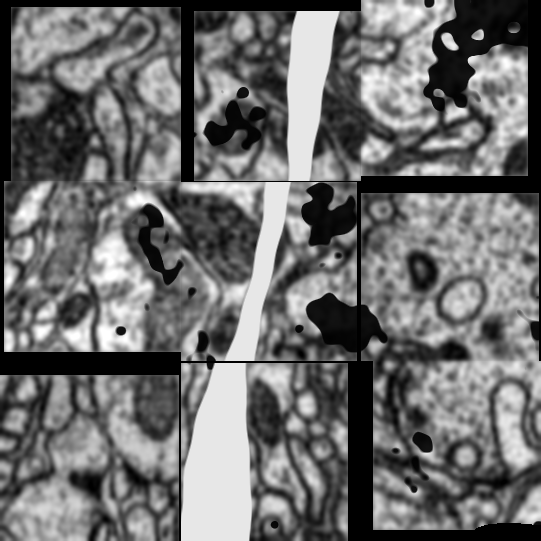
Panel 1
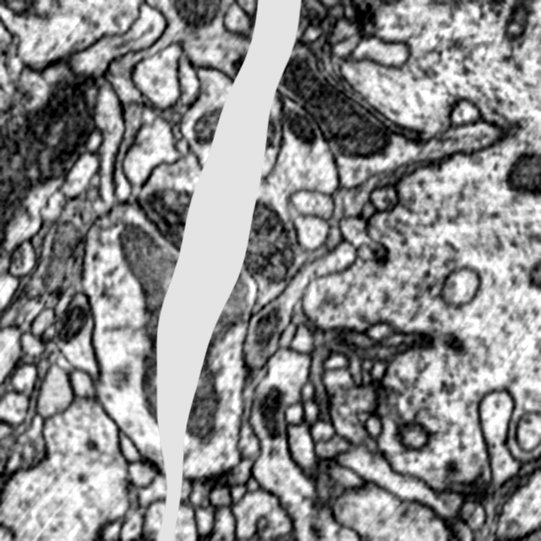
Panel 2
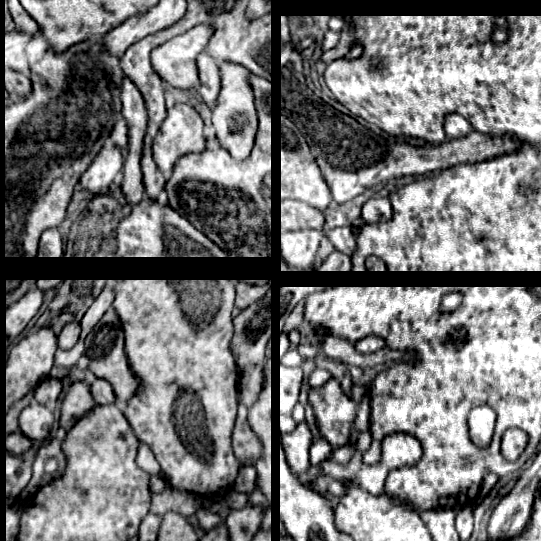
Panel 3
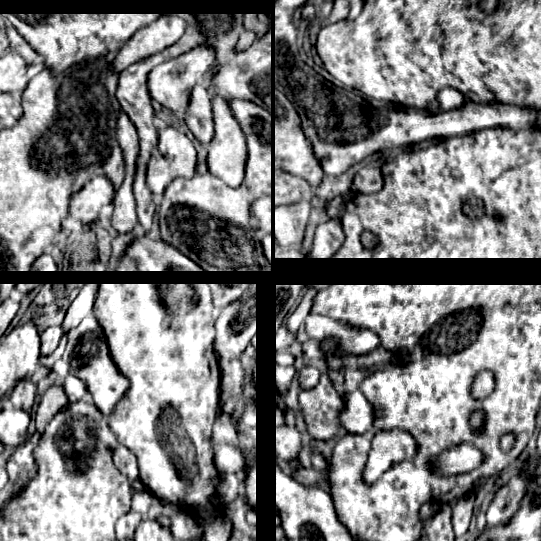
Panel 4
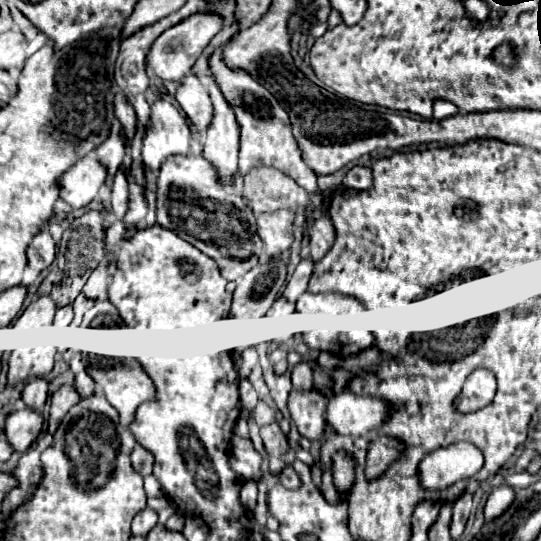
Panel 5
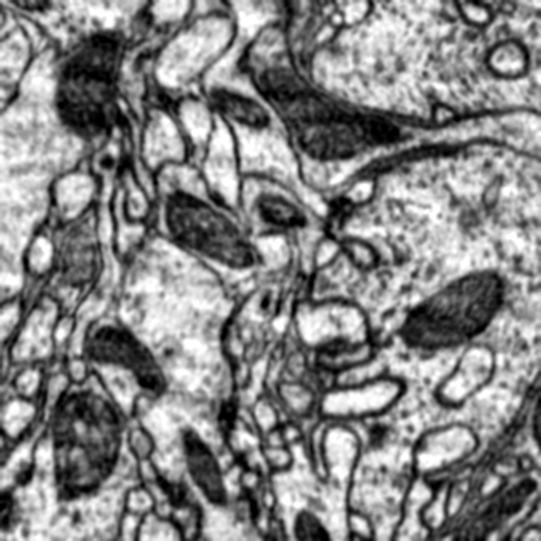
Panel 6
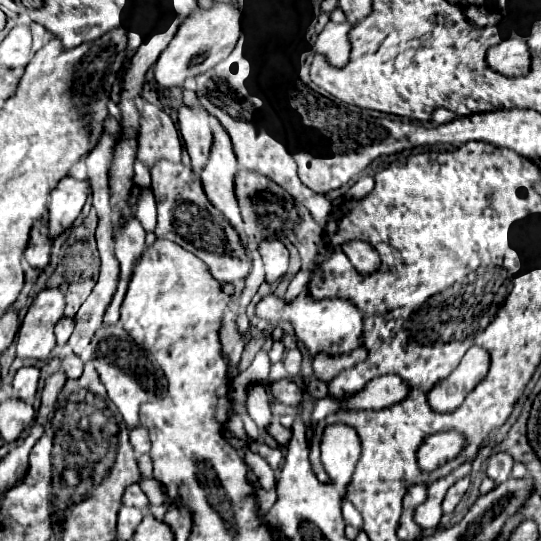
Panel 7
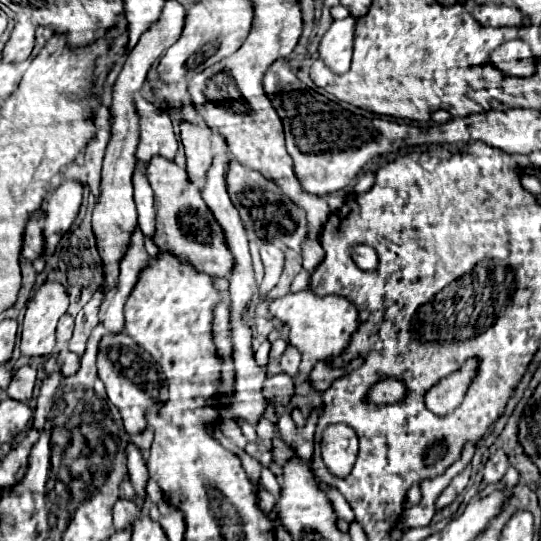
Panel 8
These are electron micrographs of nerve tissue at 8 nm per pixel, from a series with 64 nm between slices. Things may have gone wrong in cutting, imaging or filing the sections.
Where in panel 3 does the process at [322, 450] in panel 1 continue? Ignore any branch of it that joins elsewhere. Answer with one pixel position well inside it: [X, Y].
[342, 456]

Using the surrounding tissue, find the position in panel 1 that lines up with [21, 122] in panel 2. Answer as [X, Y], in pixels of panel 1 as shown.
[15, 126]

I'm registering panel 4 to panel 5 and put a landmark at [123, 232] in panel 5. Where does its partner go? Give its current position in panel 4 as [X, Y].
[124, 251]

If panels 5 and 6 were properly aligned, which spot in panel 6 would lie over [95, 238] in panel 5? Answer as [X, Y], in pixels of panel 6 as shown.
[96, 245]

